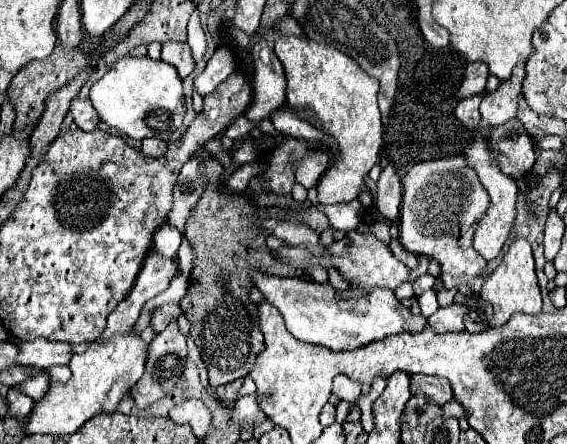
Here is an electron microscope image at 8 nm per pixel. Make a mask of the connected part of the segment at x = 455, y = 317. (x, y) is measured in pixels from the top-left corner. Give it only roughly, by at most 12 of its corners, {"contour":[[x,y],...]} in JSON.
{"contour":[[464,306],[438,308],[428,322],[432,328],[464,332]]}

